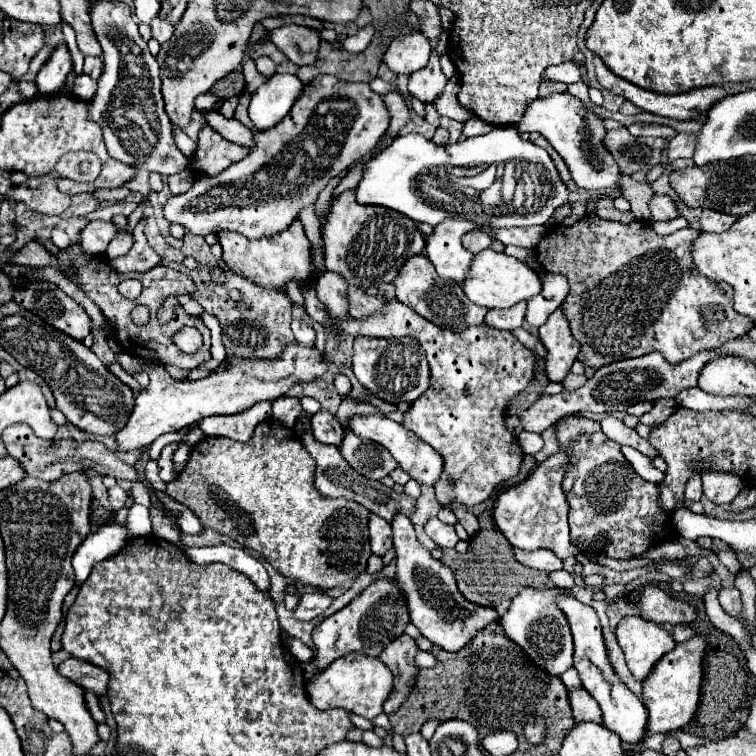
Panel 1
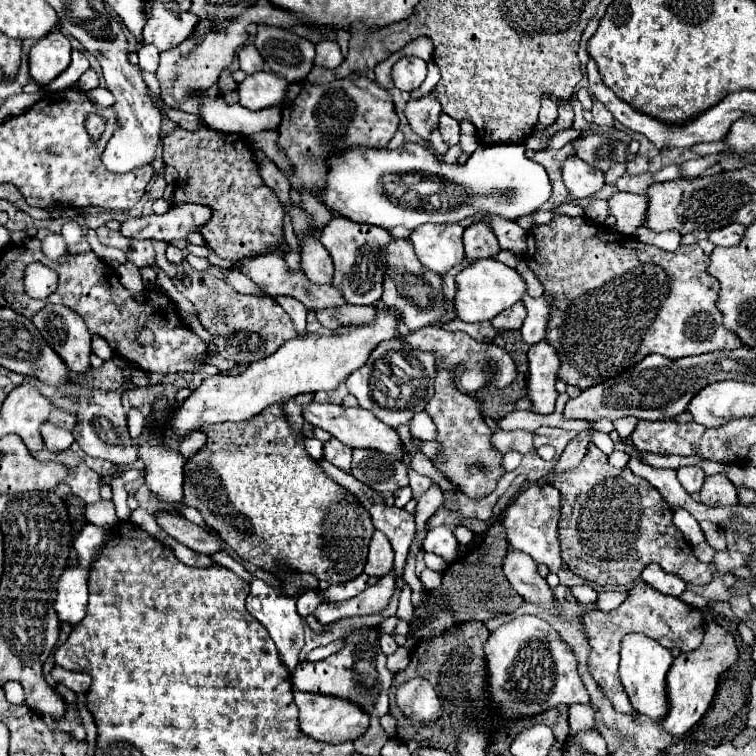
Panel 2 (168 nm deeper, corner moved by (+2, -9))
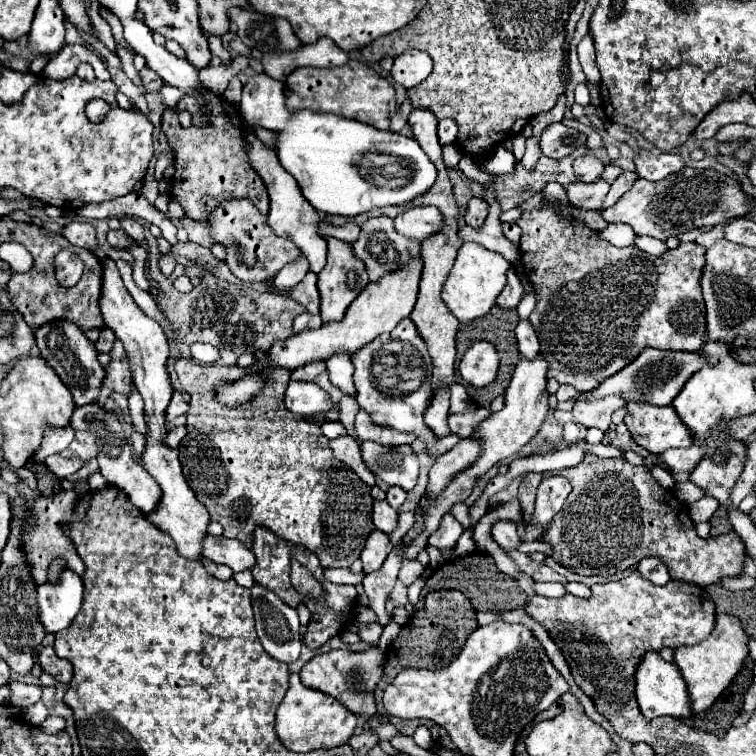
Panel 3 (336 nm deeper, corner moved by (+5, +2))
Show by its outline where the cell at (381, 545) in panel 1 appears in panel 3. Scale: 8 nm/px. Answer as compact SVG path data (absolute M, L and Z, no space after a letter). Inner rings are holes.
M372 531L368 541L366 541L366 547L360 555L360 561L364 563L364 573L372 573L376 569L380 569L380 565L386 561L388 553L392 551L392 541L388 539L386 533L380 533L380 531Z

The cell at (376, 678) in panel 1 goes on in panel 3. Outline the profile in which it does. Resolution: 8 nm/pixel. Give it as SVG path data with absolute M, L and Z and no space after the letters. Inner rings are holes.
M290 673L288 693L276 711L276 733L288 749L304 753L320 747L332 749L332 747L344 745L354 733L356 721L358 717L352 711L348 711L340 701L316 689L304 687L298 673Z

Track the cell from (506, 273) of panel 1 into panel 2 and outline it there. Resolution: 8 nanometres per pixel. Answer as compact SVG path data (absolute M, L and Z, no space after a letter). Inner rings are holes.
M491 258L477 260L469 268L461 270L457 274L455 282L457 282L457 294L455 294L457 318L463 320L463 322L469 322L469 324L483 322L483 320L493 320L499 312L503 312L505 308L519 302L521 296L525 294L525 282L517 274L517 270L509 268L503 262L491 260Z

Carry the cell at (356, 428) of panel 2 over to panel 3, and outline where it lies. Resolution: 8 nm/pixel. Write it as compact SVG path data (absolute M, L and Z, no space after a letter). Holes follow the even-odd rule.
M290 381L286 389L286 407L292 413L314 417L314 415L326 415L332 411L332 399L330 395L320 389L316 383L304 383L304 381Z

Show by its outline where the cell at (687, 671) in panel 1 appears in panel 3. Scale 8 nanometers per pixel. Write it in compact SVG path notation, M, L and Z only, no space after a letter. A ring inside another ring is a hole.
M716 615L716 625L702 643L678 647L674 651L674 663L678 665L688 685L690 709L694 713L708 709L720 697L720 693L730 685L730 681L740 671L746 657L748 657L746 633L740 627L740 621L732 615Z

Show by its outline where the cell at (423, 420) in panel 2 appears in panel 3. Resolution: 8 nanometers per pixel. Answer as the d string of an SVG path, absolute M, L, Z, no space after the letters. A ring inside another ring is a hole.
M472 407L470 411L466 413L456 413L456 415L450 415L448 417L448 427L450 427L450 433L458 435L460 439L466 439L466 437L472 437L472 433L476 431L476 427L488 419L492 415L490 409L484 409L484 407Z

